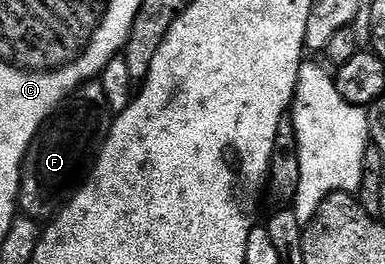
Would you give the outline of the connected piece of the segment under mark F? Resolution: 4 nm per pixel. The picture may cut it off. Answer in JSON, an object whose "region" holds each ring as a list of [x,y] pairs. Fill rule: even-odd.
{"region":[[[98,80],[83,82],[56,107],[51,118],[34,136],[24,156],[18,199],[18,210],[23,217],[44,224],[68,205],[69,195],[91,175],[113,121],[112,109],[106,104],[106,92]]]}

